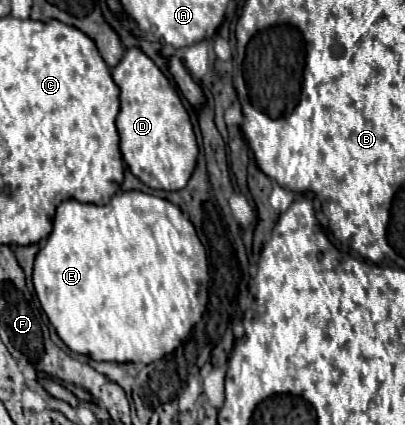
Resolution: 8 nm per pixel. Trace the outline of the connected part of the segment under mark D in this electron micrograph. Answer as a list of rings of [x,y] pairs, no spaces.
[[[132,47],[112,69],[112,79],[120,89],[120,113],[116,127],[120,151],[130,173],[150,189],[176,191],[186,187],[198,157],[198,145],[190,117],[166,75],[140,49]]]

